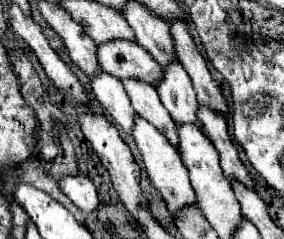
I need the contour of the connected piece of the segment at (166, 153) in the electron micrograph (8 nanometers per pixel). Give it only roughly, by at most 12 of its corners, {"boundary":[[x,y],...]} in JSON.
{"boundary":[[136,115],[134,141],[170,215],[196,203],[178,151]]}

